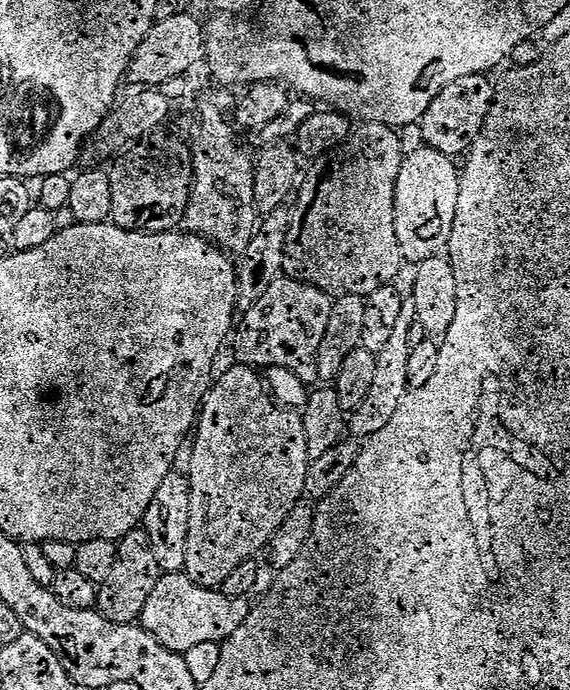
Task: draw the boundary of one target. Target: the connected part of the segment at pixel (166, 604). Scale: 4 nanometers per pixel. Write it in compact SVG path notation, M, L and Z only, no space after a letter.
M184 571L166 572L150 590L146 606L142 606L139 625L145 628L166 650L185 654L194 646L216 643L223 645L246 622L252 613L253 605L242 596L228 596L223 590L203 588L189 578Z

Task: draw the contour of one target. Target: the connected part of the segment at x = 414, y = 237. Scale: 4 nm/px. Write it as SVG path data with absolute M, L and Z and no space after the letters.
M427 146L405 155L402 170L398 170L398 182L394 186L394 234L405 261L419 262L439 256L447 249L448 239L454 226L454 214L458 210L458 190L461 169L451 156Z

